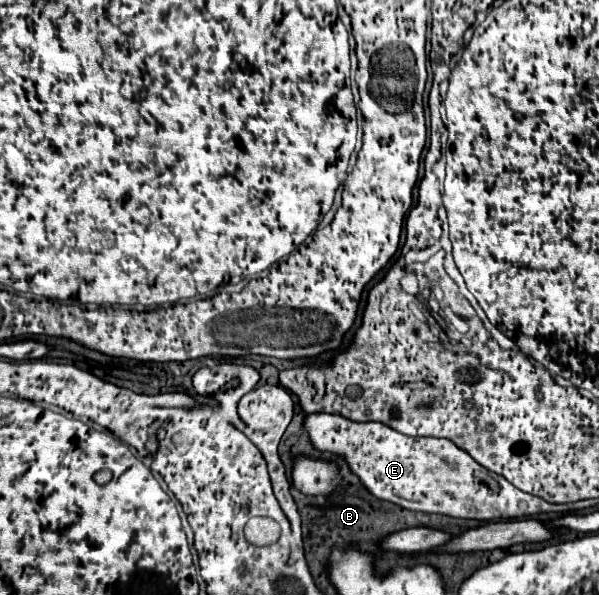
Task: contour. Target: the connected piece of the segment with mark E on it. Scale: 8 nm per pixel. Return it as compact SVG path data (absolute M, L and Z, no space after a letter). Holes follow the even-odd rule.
M314 412L306 414L302 422L304 432L308 434L308 440L314 450L318 452L330 452L334 456L344 458L350 472L360 478L360 482L368 488L370 494L374 494L380 500L388 500L392 504L398 504L406 510L414 512L434 512L444 514L452 518L468 518L468 520L516 520L526 518L534 514L552 514L552 512L570 512L570 504L550 504L538 496L532 496L528 492L522 492L514 488L508 480L502 476L484 470L468 452L462 452L452 440L442 438L424 438L424 436L406 436L396 432L390 426L378 424L378 422L352 422L338 414L326 414L326 412ZM456 460L456 470L448 470L446 462Z

